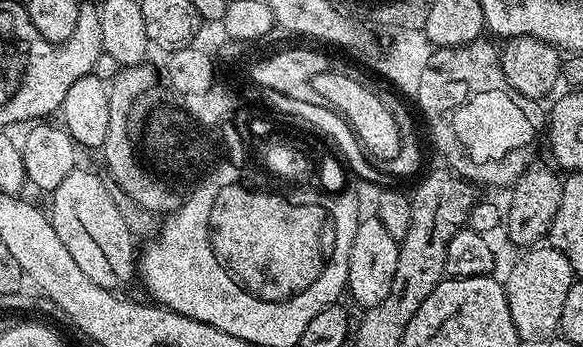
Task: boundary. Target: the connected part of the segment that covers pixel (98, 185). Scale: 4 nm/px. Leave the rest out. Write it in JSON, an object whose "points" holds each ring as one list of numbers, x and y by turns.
{"points":[[78,168,71,172,71,176,67,176,67,180,63,180,63,184,59,184,59,188,51,192,51,198,53,198,53,207,48,207,47,210,49,223,55,228,55,236,63,240,67,252,71,252,75,264,79,264,79,272,83,272,87,280,114,292,120,291,122,289,120,286,127,285,132,278,134,281,135,239,127,228,119,208,115,208,115,200,111,200,111,192,107,192,105,182,97,179,91,171]]}

